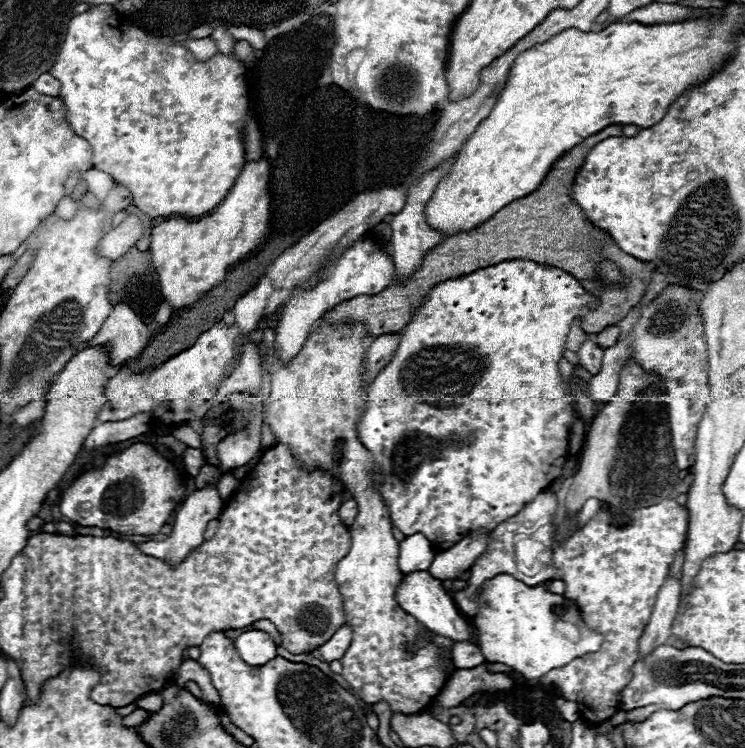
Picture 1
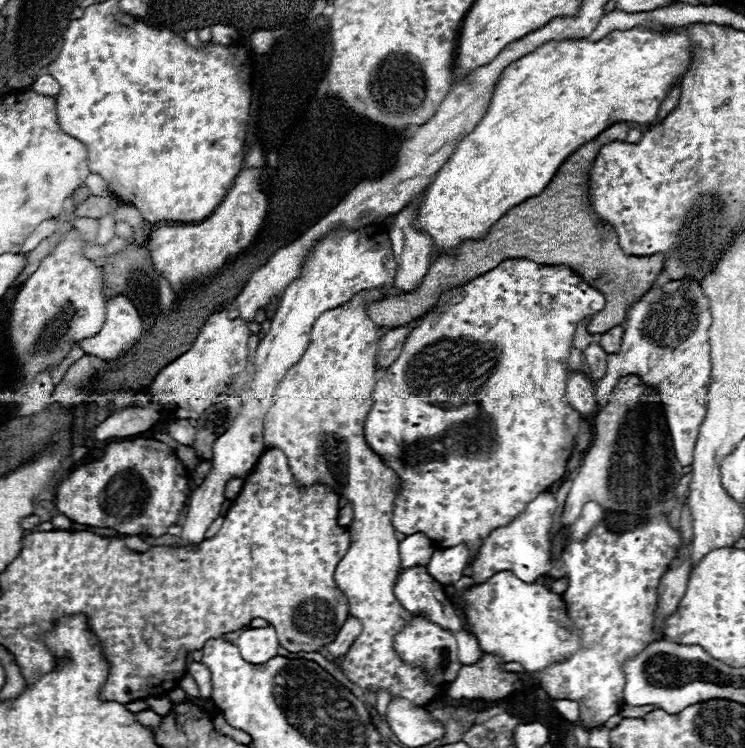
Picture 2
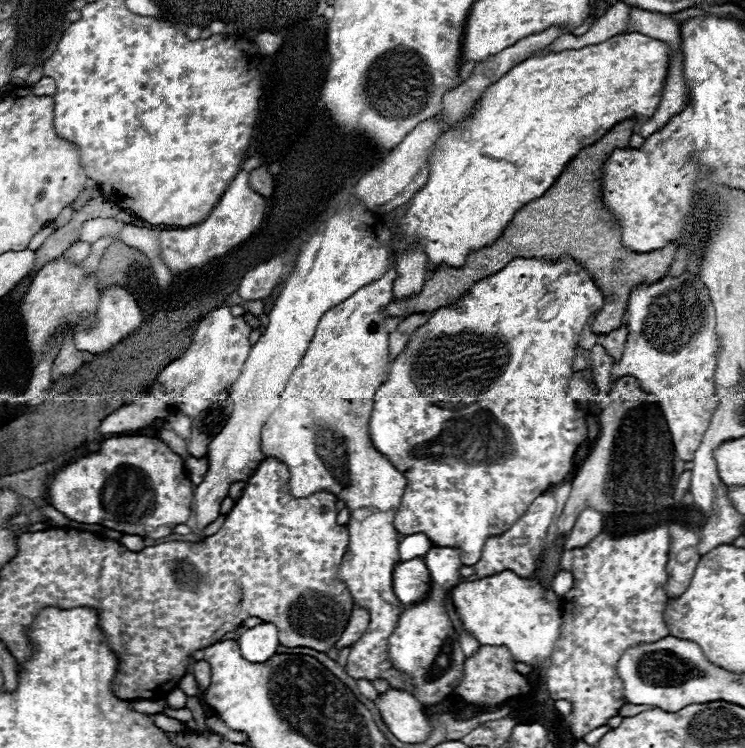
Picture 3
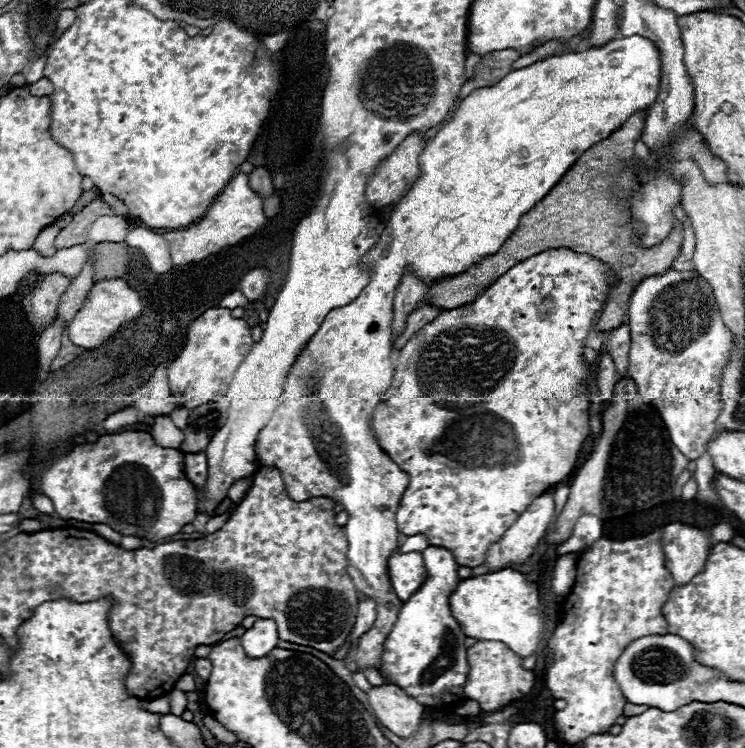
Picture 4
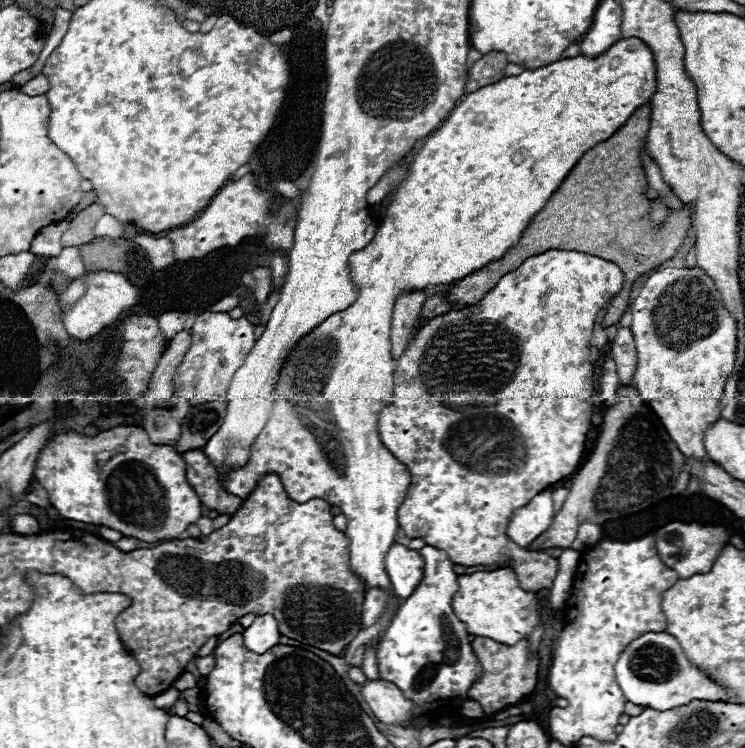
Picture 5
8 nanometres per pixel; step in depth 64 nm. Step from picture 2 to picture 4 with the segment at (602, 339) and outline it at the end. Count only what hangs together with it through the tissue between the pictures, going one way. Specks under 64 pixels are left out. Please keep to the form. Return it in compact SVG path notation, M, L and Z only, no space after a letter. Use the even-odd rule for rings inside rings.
M624 324L616 330L610 332L610 336L604 342L604 348L608 350L608 354L612 356L616 370L620 374L626 374L626 366L628 366L628 350L630 350L630 328Z

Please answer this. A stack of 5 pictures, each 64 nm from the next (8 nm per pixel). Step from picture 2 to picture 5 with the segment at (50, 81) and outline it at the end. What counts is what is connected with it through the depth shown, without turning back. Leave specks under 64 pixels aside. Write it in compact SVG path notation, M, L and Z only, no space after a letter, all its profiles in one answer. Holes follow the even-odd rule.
M40 74L40 76L32 78L32 80L28 80L26 84L22 84L20 90L24 94L28 94L28 96L40 96L40 94L46 94L50 90L50 84L48 84L48 78L44 74Z

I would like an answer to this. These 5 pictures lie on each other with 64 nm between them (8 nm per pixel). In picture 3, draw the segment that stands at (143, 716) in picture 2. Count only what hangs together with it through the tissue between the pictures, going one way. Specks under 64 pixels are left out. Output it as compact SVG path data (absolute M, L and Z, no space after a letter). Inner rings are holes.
M150 714L150 716L154 720L154 724L160 730L164 730L164 732L180 732L180 730L184 730L184 724L178 722L178 720L174 720L174 718L168 718L164 714Z

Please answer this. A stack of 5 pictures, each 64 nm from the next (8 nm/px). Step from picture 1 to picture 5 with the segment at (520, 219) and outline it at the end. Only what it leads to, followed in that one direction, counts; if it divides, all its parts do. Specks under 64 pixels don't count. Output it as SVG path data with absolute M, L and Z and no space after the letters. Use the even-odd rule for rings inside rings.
M644 104L628 118L628 122L620 130L616 130L608 140L590 148L578 160L570 174L562 180L560 188L550 196L546 206L526 226L516 246L512 246L500 260L488 262L482 270L474 270L466 278L448 286L448 302L454 306L480 302L504 274L516 270L526 258L542 254L550 248L576 250L614 262L622 270L624 286L610 300L610 306L602 318L602 326L606 328L618 324L630 304L630 286L634 284L634 280L674 258L678 248L684 244L690 228L690 206L684 206L678 212L670 210L668 220L660 232L652 228L648 214L644 212L648 210L650 202L646 196L648 184L638 152L646 146L648 126L650 104Z

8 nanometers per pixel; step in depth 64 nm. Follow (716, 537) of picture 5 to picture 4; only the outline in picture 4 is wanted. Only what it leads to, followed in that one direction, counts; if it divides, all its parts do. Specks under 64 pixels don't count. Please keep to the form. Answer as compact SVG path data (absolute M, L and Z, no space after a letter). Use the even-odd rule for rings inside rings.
M678 522L662 528L662 546L674 586L684 586L704 570L704 562L710 554L708 534Z

